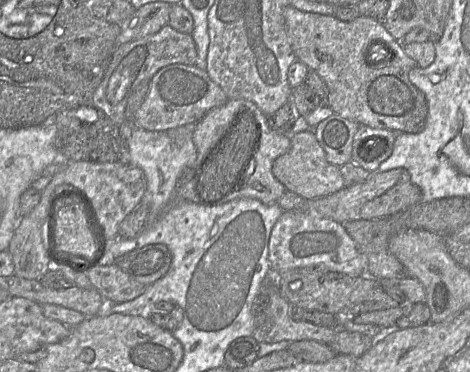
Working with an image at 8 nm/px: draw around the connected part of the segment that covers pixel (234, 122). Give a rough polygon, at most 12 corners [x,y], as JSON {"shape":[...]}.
{"shape":[[253,102],[195,123],[174,203],[277,204],[290,135]]}

